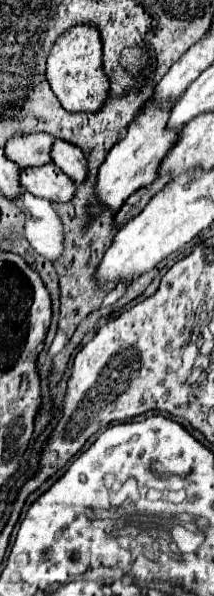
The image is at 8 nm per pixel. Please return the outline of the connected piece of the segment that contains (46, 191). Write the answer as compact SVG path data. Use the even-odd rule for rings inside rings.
M55 163L39 169L23 169L21 187L35 197L55 203L67 203L75 195L75 183Z

